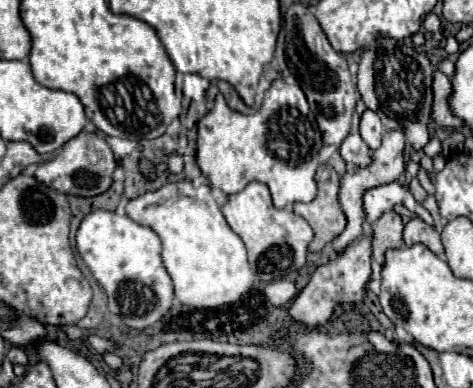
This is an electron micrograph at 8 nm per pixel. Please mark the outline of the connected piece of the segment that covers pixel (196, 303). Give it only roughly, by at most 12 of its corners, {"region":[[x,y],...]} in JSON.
{"region":[[210,186],[128,200],[152,228],[174,296],[234,304],[254,284]]}

